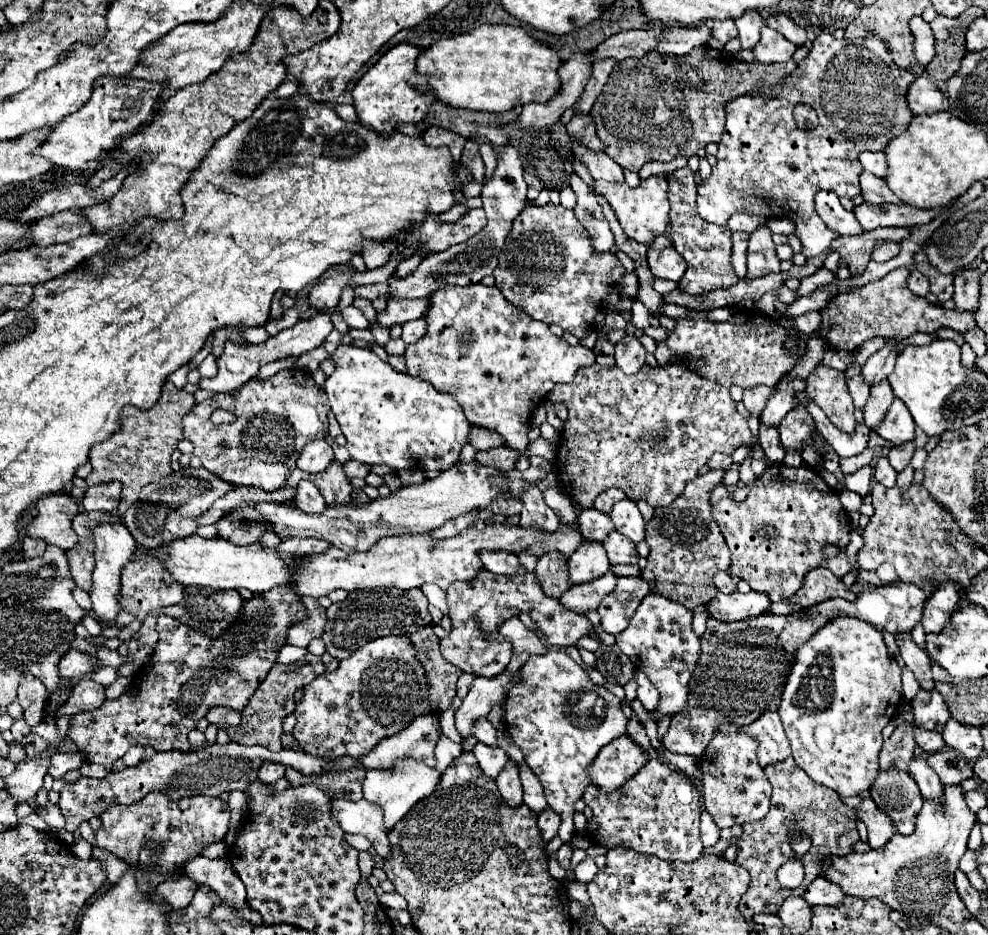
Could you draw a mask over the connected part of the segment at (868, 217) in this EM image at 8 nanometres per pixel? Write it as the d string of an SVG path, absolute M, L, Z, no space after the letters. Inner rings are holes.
M859 204L855 206L855 216L859 224L863 226L863 232L881 228L881 226L921 226L929 224L935 216L941 212L951 210L951 206L945 206L943 210L915 210L913 206L901 204L883 204L883 206L869 206L869 204Z

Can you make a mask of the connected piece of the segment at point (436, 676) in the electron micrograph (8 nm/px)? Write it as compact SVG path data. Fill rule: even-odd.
M431 626L417 630L407 636L417 652L417 660L423 664L427 686L429 686L429 704L433 712L445 712L455 698L455 684L463 670L445 662L439 652L439 638L433 634Z

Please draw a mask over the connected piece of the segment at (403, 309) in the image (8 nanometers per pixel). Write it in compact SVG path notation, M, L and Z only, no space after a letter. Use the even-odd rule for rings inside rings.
M387 298L387 308L383 312L379 312L379 324L385 328L391 328L393 324L405 324L409 320L417 320L423 318L423 314L427 314L427 298Z

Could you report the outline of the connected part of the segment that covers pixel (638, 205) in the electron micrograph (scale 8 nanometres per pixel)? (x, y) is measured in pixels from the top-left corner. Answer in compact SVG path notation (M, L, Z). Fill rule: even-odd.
M663 174L649 176L649 178L641 180L641 184L637 188L631 188L625 182L599 182L599 180L595 180L593 188L611 204L621 228L625 230L625 234L629 238L651 246L655 236L665 234L669 230L669 202L667 202L669 182L667 182L667 176L663 176Z

